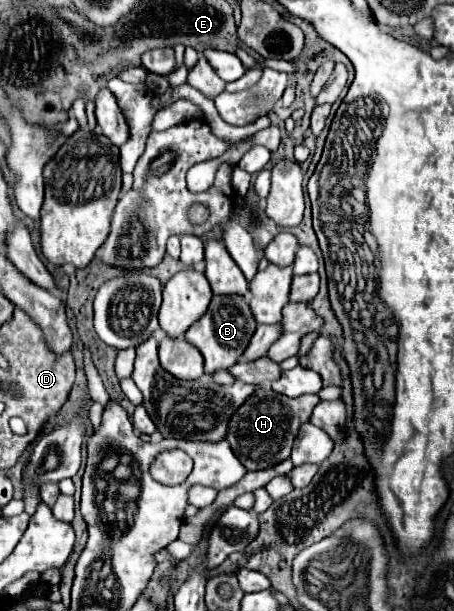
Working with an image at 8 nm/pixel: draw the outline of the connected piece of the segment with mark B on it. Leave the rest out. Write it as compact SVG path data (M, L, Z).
M216 295L212 297L212 303L202 319L190 327L186 333L186 341L192 343L204 357L204 369L208 375L212 375L218 369L228 369L238 363L242 353L246 351L252 335L256 331L256 321L250 313L248 301L240 295Z

